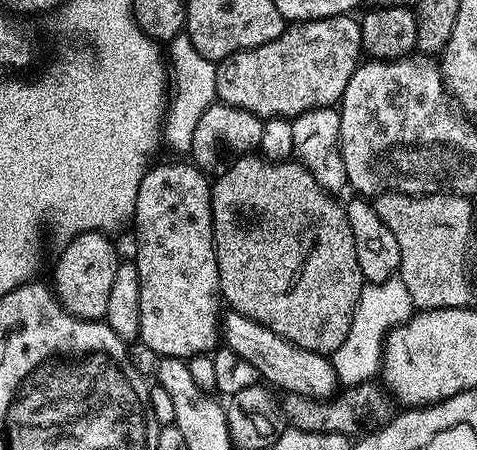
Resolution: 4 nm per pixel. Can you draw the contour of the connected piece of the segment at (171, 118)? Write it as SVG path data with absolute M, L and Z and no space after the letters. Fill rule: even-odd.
M186 34L177 35L167 46L167 64L169 67L169 97L161 125L162 141L175 152L191 152L191 143L195 136L195 127L203 112L216 101L217 89L215 76L216 63L200 56Z

